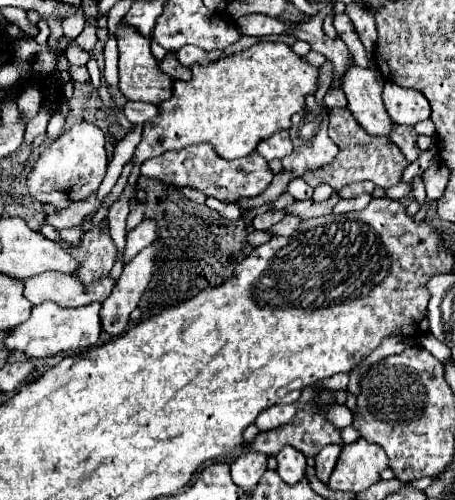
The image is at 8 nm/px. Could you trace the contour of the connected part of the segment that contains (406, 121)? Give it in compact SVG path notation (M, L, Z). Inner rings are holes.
M388 81L382 97L390 119L394 119L398 125L416 125L424 119L430 119L428 99L416 89L402 89Z

